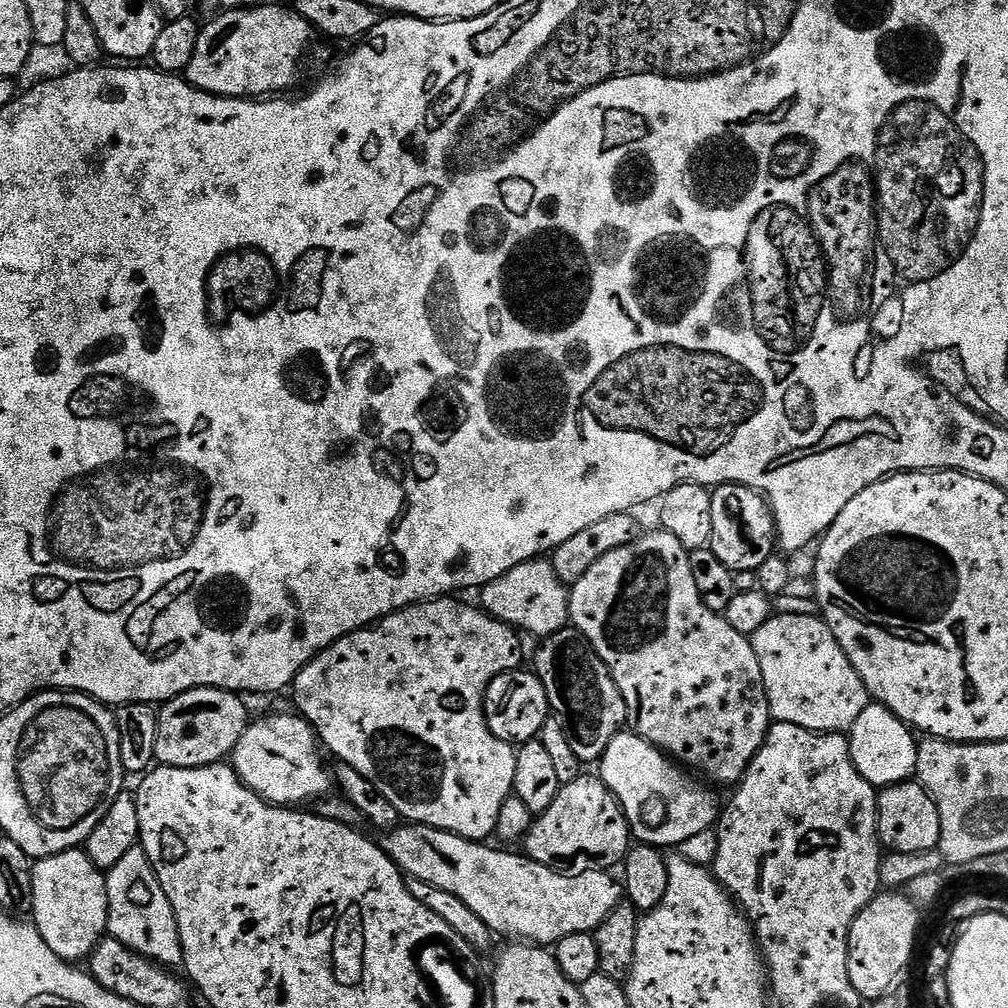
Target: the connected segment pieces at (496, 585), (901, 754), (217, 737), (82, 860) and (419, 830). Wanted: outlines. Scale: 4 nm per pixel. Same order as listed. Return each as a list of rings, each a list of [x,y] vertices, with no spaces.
[[[537,558],[514,566],[514,570],[484,585],[478,592],[480,596],[478,604],[495,620],[501,620],[503,624],[508,624],[521,633],[529,632],[532,636],[543,638],[560,632],[569,623],[569,591],[569,585],[560,581],[551,562],[544,558]]]
[[[869,702],[866,710],[858,714],[858,722],[854,722],[847,737],[858,774],[862,774],[862,778],[866,778],[866,782],[870,782],[877,789],[888,788],[891,784],[902,784],[915,777],[918,762],[917,737],[913,729],[886,706]]]
[[[191,688],[189,692],[167,701],[156,718],[158,738],[154,742],[155,763],[165,768],[197,768],[227,761],[234,746],[238,746],[238,738],[242,738],[250,723],[248,708],[240,700],[243,699],[237,693],[227,692],[225,688]]]
[[[71,848],[68,852],[47,856],[33,863],[30,916],[36,925],[36,929],[40,931],[40,937],[46,942],[49,953],[57,961],[87,961],[98,946],[98,942],[103,940],[109,931],[108,903],[110,903],[110,897],[105,873],[98,866],[94,866],[94,862],[90,862],[87,852],[80,848]]]
[[[411,822],[393,828],[383,839],[384,853],[396,863],[405,877],[413,876],[422,882],[430,882],[430,886],[438,886],[438,890],[446,890],[446,894],[454,894],[454,898],[466,902],[466,906],[470,906],[470,910],[474,910],[474,914],[478,914],[478,918],[482,918],[482,922],[486,922],[486,926],[497,937],[512,936],[508,938],[516,942],[555,946],[562,938],[570,938],[570,934],[595,933],[610,910],[622,902],[621,881],[617,877],[615,880],[613,873],[608,870],[568,876],[565,872],[556,872],[534,862],[519,851],[503,852],[500,848],[487,848],[487,843],[467,840],[452,832]]]

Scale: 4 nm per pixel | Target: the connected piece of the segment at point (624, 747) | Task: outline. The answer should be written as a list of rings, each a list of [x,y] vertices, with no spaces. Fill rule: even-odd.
[[[621,730],[612,739],[610,746],[606,746],[598,767],[600,779],[612,791],[628,819],[629,833],[639,843],[651,844],[653,848],[661,850],[672,850],[668,848],[675,844],[676,847],[683,846],[692,835],[717,827],[722,804],[716,801],[715,794],[711,792],[713,789],[703,788],[695,775],[689,774],[635,732]]]

